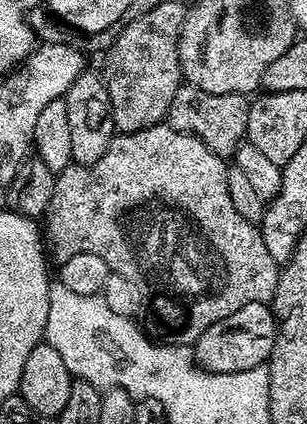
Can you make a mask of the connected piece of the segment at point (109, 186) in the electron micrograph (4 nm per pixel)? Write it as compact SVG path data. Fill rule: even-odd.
M159 124L127 134L115 133L113 140L108 144L108 152L104 152L104 156L100 156L96 164L91 166L72 164L56 175L52 200L44 215L44 242L48 247L49 257L53 261L55 258L55 263L61 264L72 260L72 256L80 252L92 252L100 256L100 260L110 265L113 273L123 274L142 287L145 305L154 313L154 319L150 322L151 327L149 326L154 341L168 346L189 347L197 342L199 336L212 324L216 324L216 320L224 320L224 316L232 316L232 312L244 308L244 304L269 303L274 297L278 283L280 264L272 260L272 256L269 255L268 248L262 239L261 229L255 223L244 220L244 216L236 212L232 199L228 197L227 169L227 163L221 156L208 149L195 134L191 134L188 130L177 130L175 126Z

